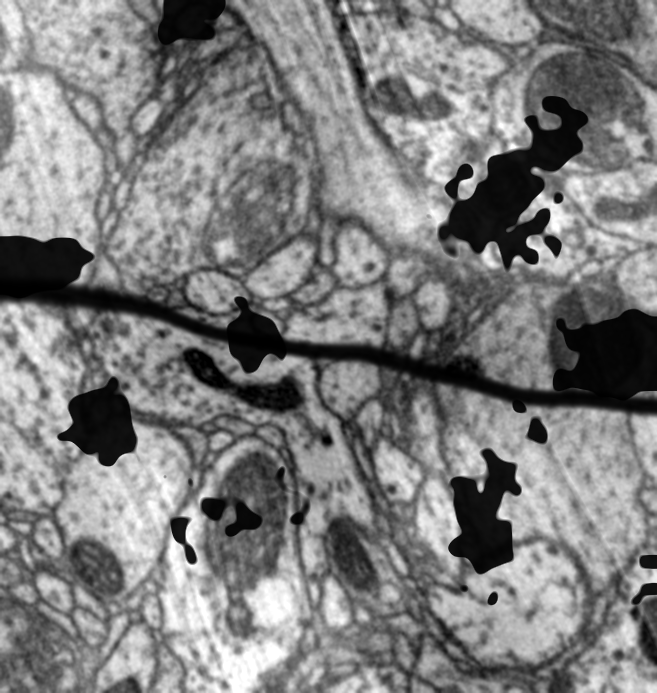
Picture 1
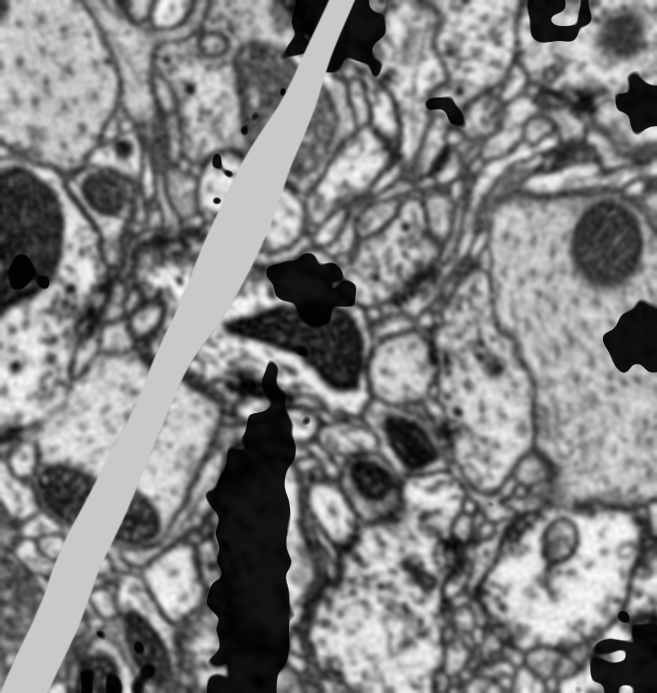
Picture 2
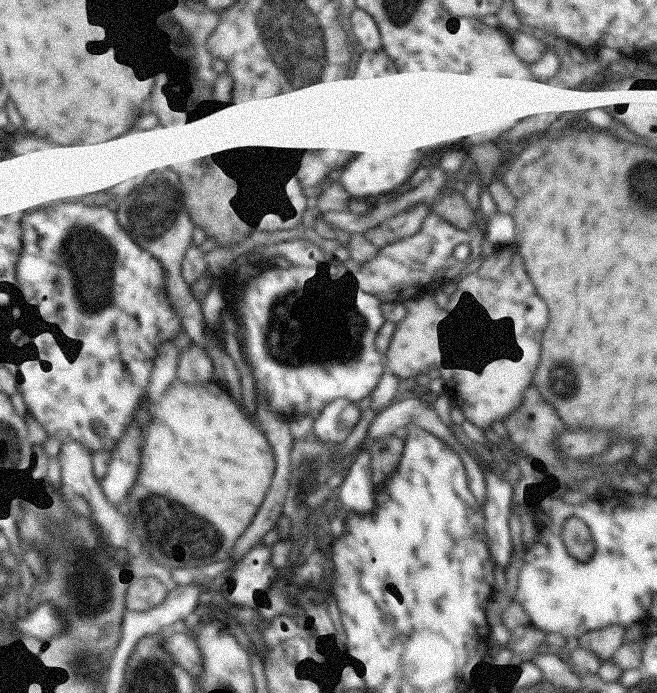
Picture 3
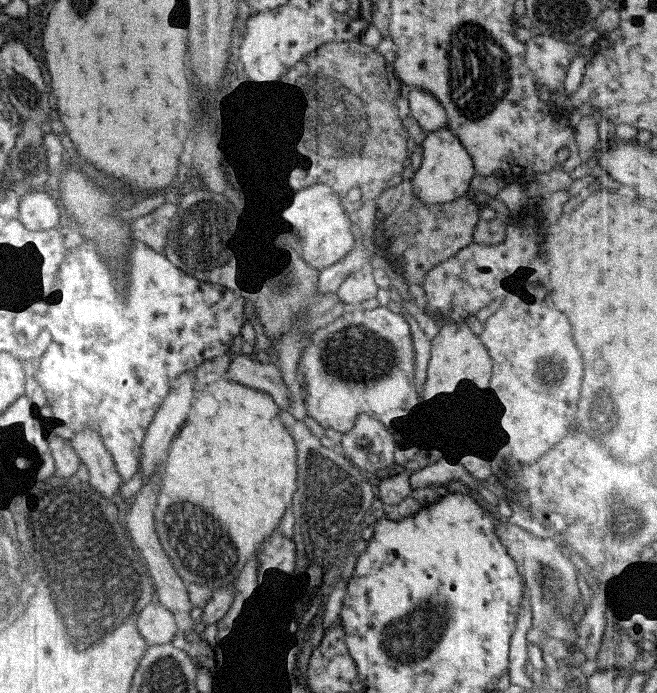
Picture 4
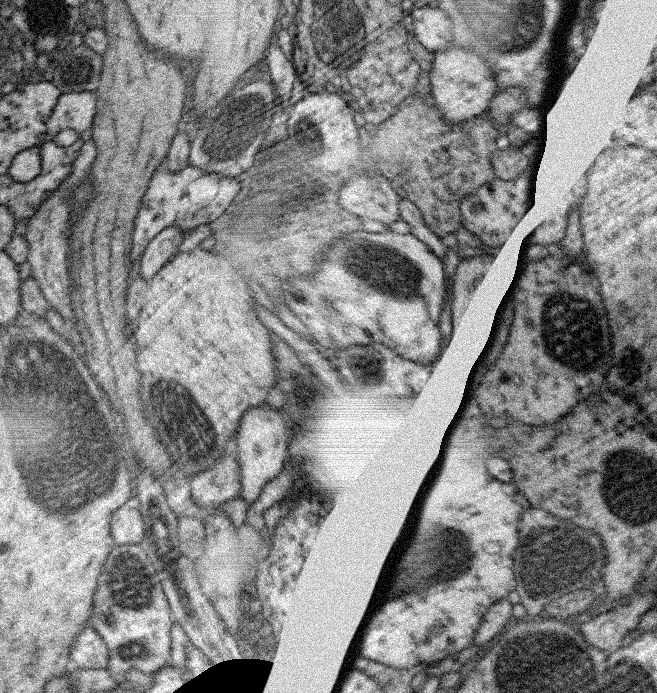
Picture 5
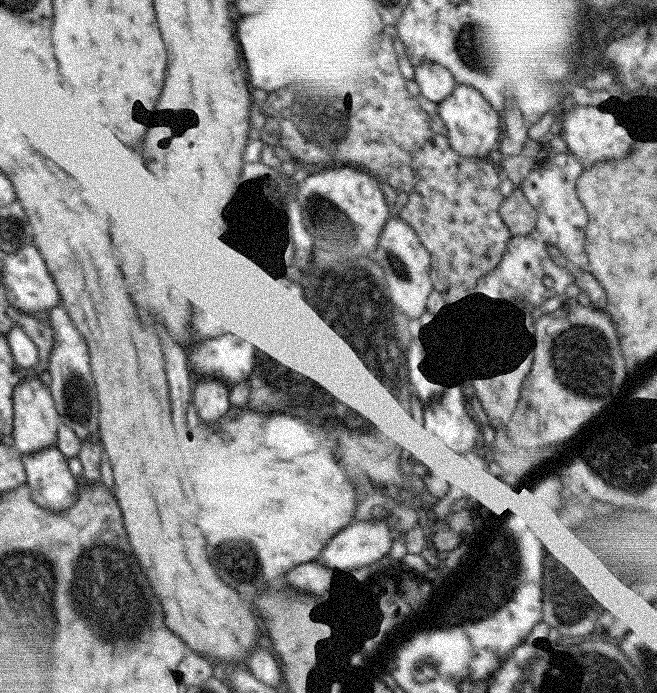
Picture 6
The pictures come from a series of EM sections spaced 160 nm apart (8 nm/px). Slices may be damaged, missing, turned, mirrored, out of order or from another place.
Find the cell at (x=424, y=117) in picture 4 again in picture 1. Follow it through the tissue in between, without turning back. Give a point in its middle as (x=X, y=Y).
(x=361, y=264)

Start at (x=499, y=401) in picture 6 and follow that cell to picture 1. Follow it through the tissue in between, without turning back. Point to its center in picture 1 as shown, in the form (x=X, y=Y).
(x=346, y=385)

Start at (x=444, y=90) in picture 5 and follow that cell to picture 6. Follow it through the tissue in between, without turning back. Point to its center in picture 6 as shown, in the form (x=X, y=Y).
(x=472, y=122)

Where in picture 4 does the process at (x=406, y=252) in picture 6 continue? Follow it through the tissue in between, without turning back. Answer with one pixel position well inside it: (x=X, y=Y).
(x=363, y=286)

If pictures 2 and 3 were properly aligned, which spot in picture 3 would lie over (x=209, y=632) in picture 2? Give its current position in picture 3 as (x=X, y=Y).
(x=254, y=631)

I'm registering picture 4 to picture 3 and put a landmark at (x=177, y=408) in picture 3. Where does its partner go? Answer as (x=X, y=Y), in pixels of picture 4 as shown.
(x=193, y=416)

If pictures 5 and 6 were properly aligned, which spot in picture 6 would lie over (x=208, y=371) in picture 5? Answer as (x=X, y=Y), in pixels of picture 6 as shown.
(x=267, y=528)

